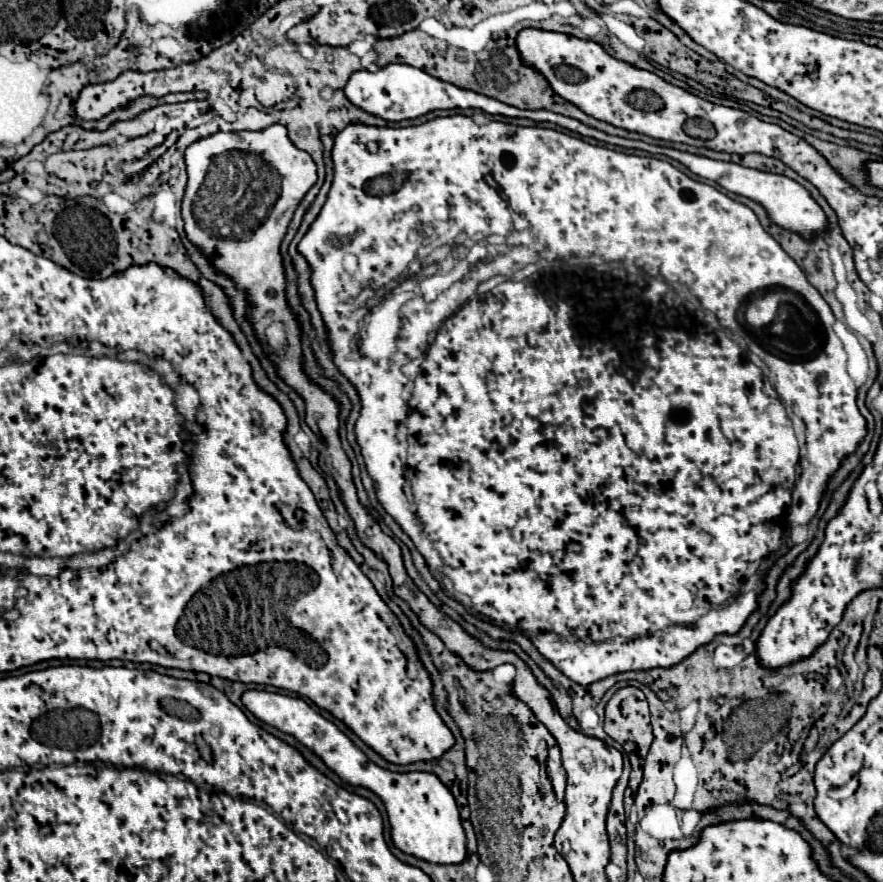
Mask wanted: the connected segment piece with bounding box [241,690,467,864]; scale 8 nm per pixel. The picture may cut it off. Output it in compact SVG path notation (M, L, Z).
M247 690L243 692L241 702L259 720L279 728L281 732L293 734L301 744L319 754L321 760L341 780L345 780L351 786L363 786L375 792L387 808L391 840L401 852L427 860L431 864L461 864L465 860L467 856L465 830L461 826L459 808L449 788L435 774L429 772L399 774L373 764L333 722L325 720L301 698L291 698L265 690Z

